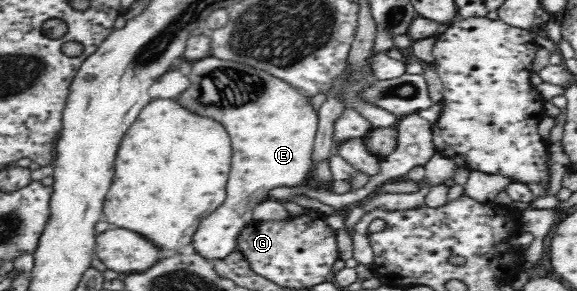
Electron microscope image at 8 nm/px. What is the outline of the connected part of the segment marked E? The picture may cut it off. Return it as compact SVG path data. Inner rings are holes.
M193 60L187 81L189 87L177 97L177 104L187 107L193 115L211 117L223 125L232 141L226 198L201 221L192 241L201 256L208 260L223 259L235 251L237 235L243 226L252 222L254 205L267 199L269 191L305 185L314 179L313 147L318 115L303 93L277 77L243 63ZM203 79L207 79L207 91L201 91Z

